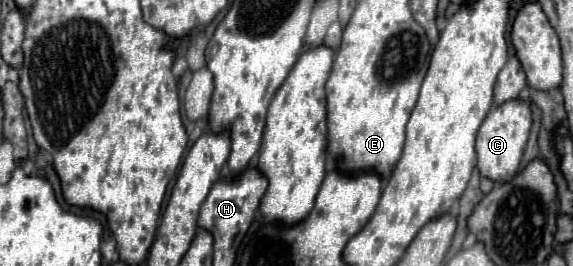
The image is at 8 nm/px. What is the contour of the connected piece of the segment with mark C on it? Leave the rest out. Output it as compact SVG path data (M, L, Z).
M517 99L507 101L503 105L493 105L491 111L487 113L485 121L479 127L477 141L475 141L475 151L477 151L477 169L481 177L487 177L491 181L501 181L507 183L515 177L523 149L527 145L531 129L531 109L527 103L519 103Z

